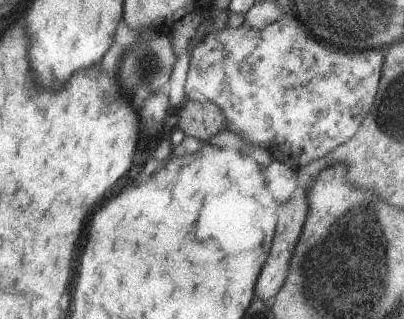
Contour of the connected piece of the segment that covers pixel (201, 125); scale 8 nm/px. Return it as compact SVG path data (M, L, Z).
M186 100L178 109L178 129L182 129L185 136L192 136L201 142L208 143L208 139L225 129L225 115L213 103Z

